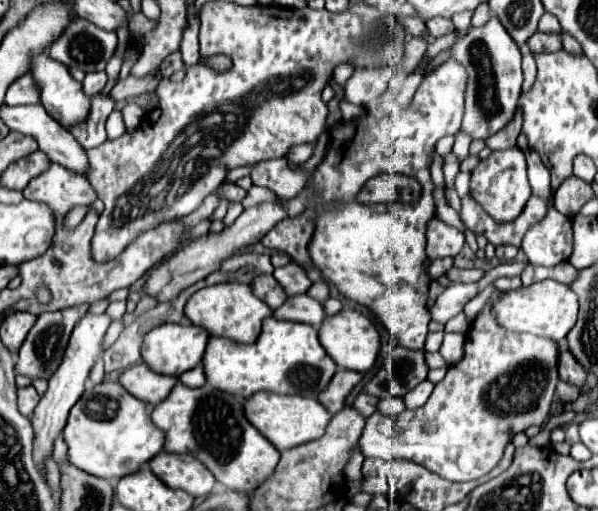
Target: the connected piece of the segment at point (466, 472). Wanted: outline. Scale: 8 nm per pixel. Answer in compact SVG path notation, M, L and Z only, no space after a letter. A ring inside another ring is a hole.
M493 291L491 299L483 307L483 311L477 315L473 321L467 339L465 339L465 355L459 363L451 365L447 369L447 375L443 381L439 381L429 397L429 401L415 409L415 411L403 411L401 415L387 417L379 411L369 415L365 419L365 431L359 439L361 453L365 457L383 457L383 459L409 459L415 461L429 471L449 479L449 481L471 481L487 475L503 457L505 447L511 443L515 433L525 431L531 425L541 425L555 401L555 387L559 383L557 375L557 343L545 337L529 335L529 333L511 333L499 327L495 313L493 313L493 303L501 299L501 291ZM499 381L517 381L517 391L515 397L521 393L527 397L527 409L517 411L517 413L505 413L509 407L509 389L503 391Z

